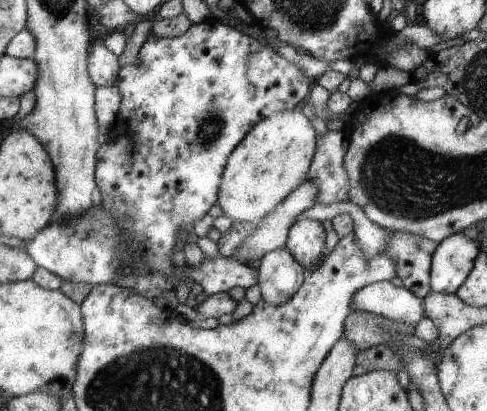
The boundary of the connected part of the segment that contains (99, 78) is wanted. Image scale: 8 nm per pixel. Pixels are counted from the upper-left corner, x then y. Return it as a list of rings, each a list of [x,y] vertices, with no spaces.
[[[99,37],[93,39],[93,45],[89,49],[88,69],[96,86],[115,86],[119,81],[119,57]]]

